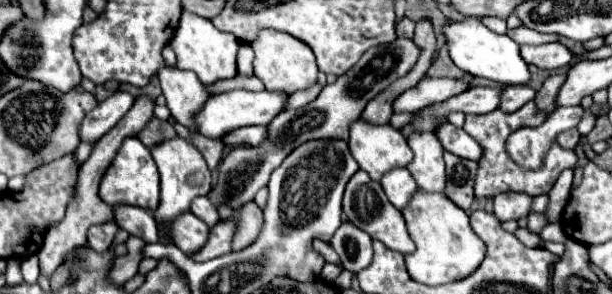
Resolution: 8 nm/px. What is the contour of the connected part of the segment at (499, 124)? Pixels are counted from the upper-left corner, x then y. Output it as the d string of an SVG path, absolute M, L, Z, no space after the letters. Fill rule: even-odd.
M533 101L525 103L515 113L503 113L503 111L495 109L491 113L487 113L487 115L467 115L465 117L463 129L483 147L483 159L479 161L479 171L477 171L477 181L475 181L475 197L479 197L479 199L481 197L495 197L495 195L505 193L505 191L513 191L513 193L527 191L533 197L541 195L541 193L549 193L559 175L567 167L575 167L575 163L577 163L575 151L561 149L557 143L551 145L551 149L549 149L549 153L545 157L543 167L537 169L537 171L525 171L525 169L517 167L509 159L509 155L505 151L505 139L507 139L507 135L513 129L519 129L519 127L537 127L537 125L541 125L541 121L545 121L545 115L541 111L537 111L537 107L535 107Z

